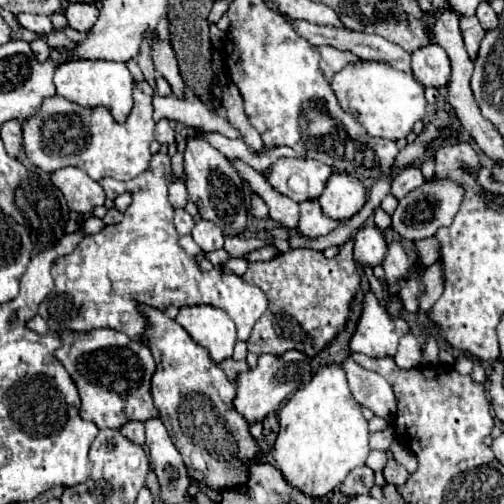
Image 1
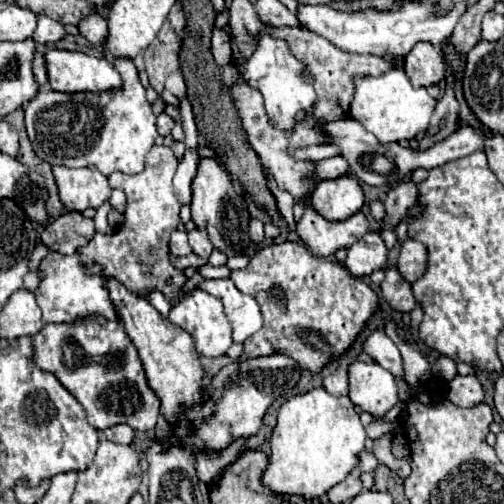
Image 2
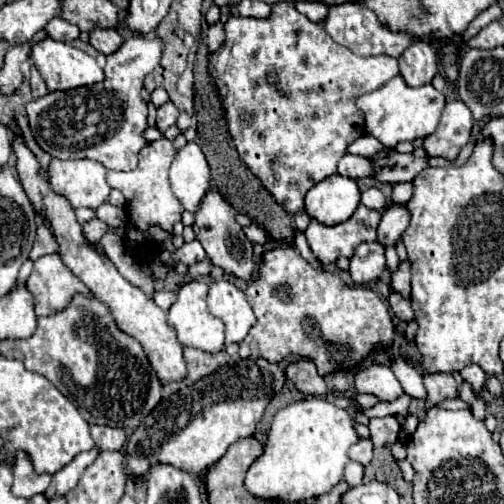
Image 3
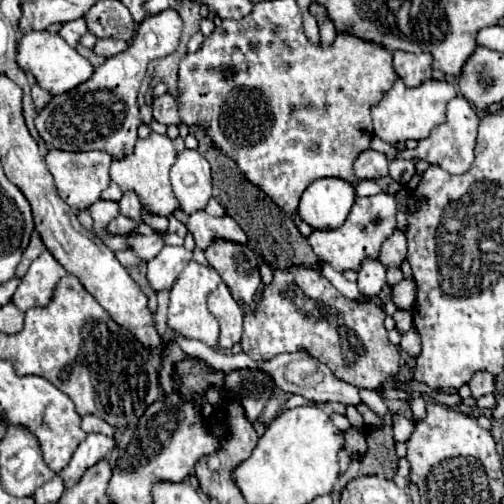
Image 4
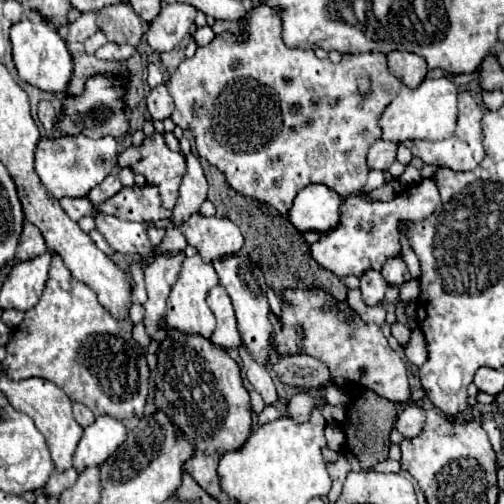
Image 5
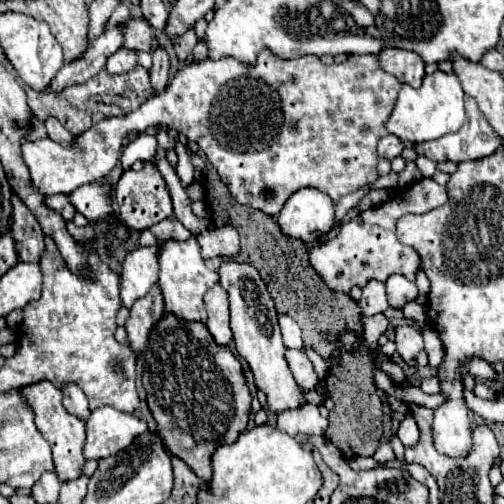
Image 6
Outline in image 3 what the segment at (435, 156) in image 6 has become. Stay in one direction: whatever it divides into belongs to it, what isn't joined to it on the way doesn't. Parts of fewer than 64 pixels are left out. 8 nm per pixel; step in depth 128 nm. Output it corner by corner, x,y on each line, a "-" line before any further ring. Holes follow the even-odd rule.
450,100
442,112
436,132
424,138
422,148
428,156
440,156
446,160
456,160
460,150
470,138
474,118
470,108
462,100

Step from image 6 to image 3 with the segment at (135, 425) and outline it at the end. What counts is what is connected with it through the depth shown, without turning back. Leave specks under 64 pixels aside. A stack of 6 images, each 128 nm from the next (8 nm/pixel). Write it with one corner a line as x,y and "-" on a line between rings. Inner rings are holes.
96,446
92,450
88,450
88,452
80,452
80,456
76,456
70,464
66,464
60,472
52,474
52,484
44,492
46,498
50,500
54,496
66,496
78,484
80,476
96,460
98,454
100,454
100,448
96,448

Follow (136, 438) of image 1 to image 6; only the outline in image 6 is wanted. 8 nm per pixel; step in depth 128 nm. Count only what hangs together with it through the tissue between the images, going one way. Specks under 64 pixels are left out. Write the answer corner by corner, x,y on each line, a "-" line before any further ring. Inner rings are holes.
64,384
60,390
62,390
64,408
70,414
86,420
90,416
90,408
88,408
88,400
86,400
84,392
80,388
76,388
76,384

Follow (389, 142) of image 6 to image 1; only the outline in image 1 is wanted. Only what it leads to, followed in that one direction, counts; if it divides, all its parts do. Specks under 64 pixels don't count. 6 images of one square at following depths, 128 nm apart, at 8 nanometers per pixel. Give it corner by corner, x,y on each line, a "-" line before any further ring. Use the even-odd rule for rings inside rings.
280,158
274,166
264,170
264,174
274,190
296,202
304,202
322,194
332,168
318,160

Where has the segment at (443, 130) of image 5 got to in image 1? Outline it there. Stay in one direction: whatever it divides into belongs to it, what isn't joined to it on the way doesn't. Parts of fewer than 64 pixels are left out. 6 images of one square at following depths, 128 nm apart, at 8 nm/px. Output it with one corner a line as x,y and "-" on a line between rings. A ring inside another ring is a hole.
356,62
342,68
332,78
332,88
342,110
352,114
370,136
386,140
406,138
414,124
426,116
424,86
410,72
400,72
382,62

